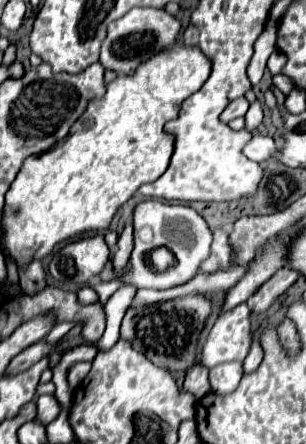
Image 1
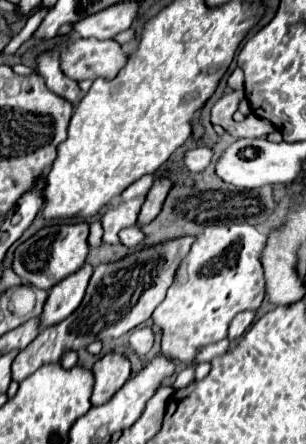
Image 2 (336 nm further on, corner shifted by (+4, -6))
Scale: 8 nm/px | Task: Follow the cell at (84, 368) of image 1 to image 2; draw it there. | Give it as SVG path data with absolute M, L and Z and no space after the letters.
M181 238L181 240L169 240L169 244L157 244L151 248L145 248L141 252L135 252L131 256L125 256L111 264L101 264L93 270L93 276L87 286L87 294L81 302L81 306L65 318L61 324L55 324L53 328L45 328L39 332L39 336L17 354L13 362L13 380L21 382L27 376L31 376L37 368L45 364L61 362L63 354L69 350L81 350L89 346L93 340L101 338L119 338L133 330L135 326L147 322L155 308L165 300L165 294L169 286L173 284L175 272L181 264L181 260L187 256L191 244L195 238Z

